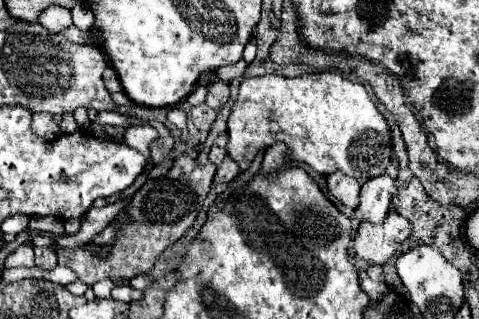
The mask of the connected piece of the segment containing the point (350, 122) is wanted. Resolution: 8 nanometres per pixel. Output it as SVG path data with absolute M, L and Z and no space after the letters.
M310 73L294 79L264 75L242 81L238 99L228 117L228 157L240 165L242 173L254 161L258 151L268 149L276 143L286 143L290 161L306 163L320 175L342 171L344 175L354 177L360 185L382 175L392 159L392 137L386 119L368 97L364 85L354 83L338 73Z

